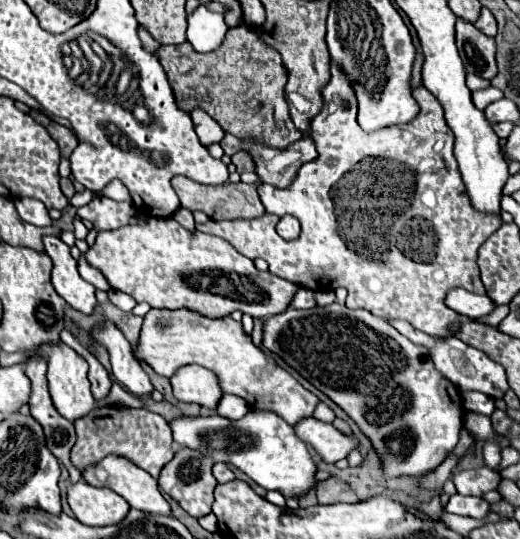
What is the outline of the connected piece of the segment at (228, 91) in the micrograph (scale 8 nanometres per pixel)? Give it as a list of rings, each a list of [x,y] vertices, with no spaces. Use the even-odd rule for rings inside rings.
[[[239,25],[235,31],[229,31],[225,43],[211,53],[197,53],[193,45],[185,41],[181,45],[161,45],[155,55],[167,73],[181,111],[191,113],[201,107],[223,131],[265,147],[285,149],[301,139],[301,131],[293,125],[285,99],[289,75],[281,63],[281,55],[265,47],[249,25]]]

